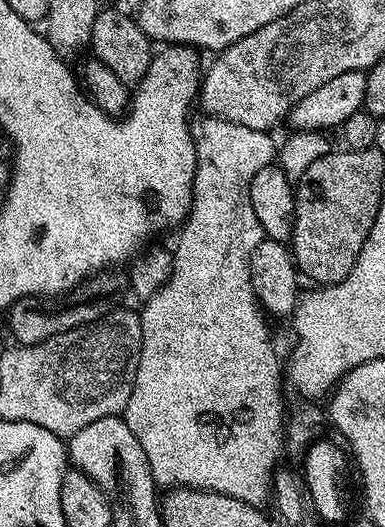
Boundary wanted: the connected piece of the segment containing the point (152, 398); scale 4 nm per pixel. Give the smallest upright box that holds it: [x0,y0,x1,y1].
[122,117,286,508]

